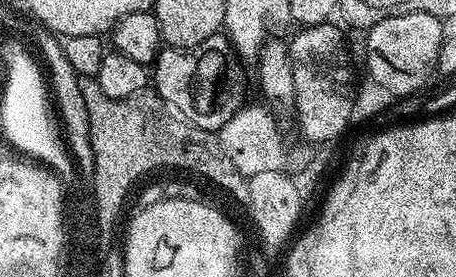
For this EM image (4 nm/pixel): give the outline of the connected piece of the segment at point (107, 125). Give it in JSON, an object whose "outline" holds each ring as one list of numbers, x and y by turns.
{"outline":[[80,76,79,77,79,85,81,86,81,98,85,98,85,111,88,114,88,126,89,126,89,138,91,139,92,150,93,150,93,170,94,175,97,178,97,198,105,198,105,208,103,208,103,212,111,212,115,206,124,207,126,203,126,196,134,184,135,179,138,176,143,176,146,172,151,172,154,168,175,168,171,170,182,170,187,174,194,174,197,176,204,176,205,178,214,178,217,182,223,182,223,186,227,186,229,190,233,190,243,202,249,202,250,199,250,191,249,191,249,178,245,177,241,174,241,170,237,170,237,166,233,166,233,162,229,162,229,158,225,158,225,154,221,150,221,146,219,145,218,135,214,132,206,132,205,130,201,130,197,125,190,124,189,121,183,119,182,116,176,114,172,109,167,107,167,103,162,100,154,90,144,90,142,92,138,92,137,94,133,94,129,98,121,98,120,100,114,100,113,98,109,98,109,94,105,94,105,90,101,90,101,86,97,83,94,76]]}

